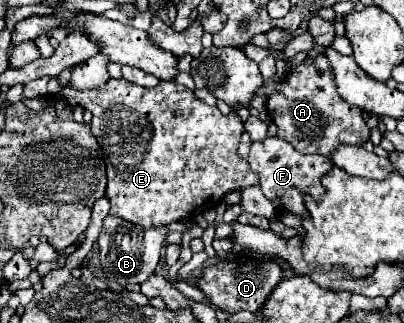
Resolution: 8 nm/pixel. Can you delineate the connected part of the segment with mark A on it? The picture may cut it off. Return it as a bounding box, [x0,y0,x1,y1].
[266,51,370,157]

